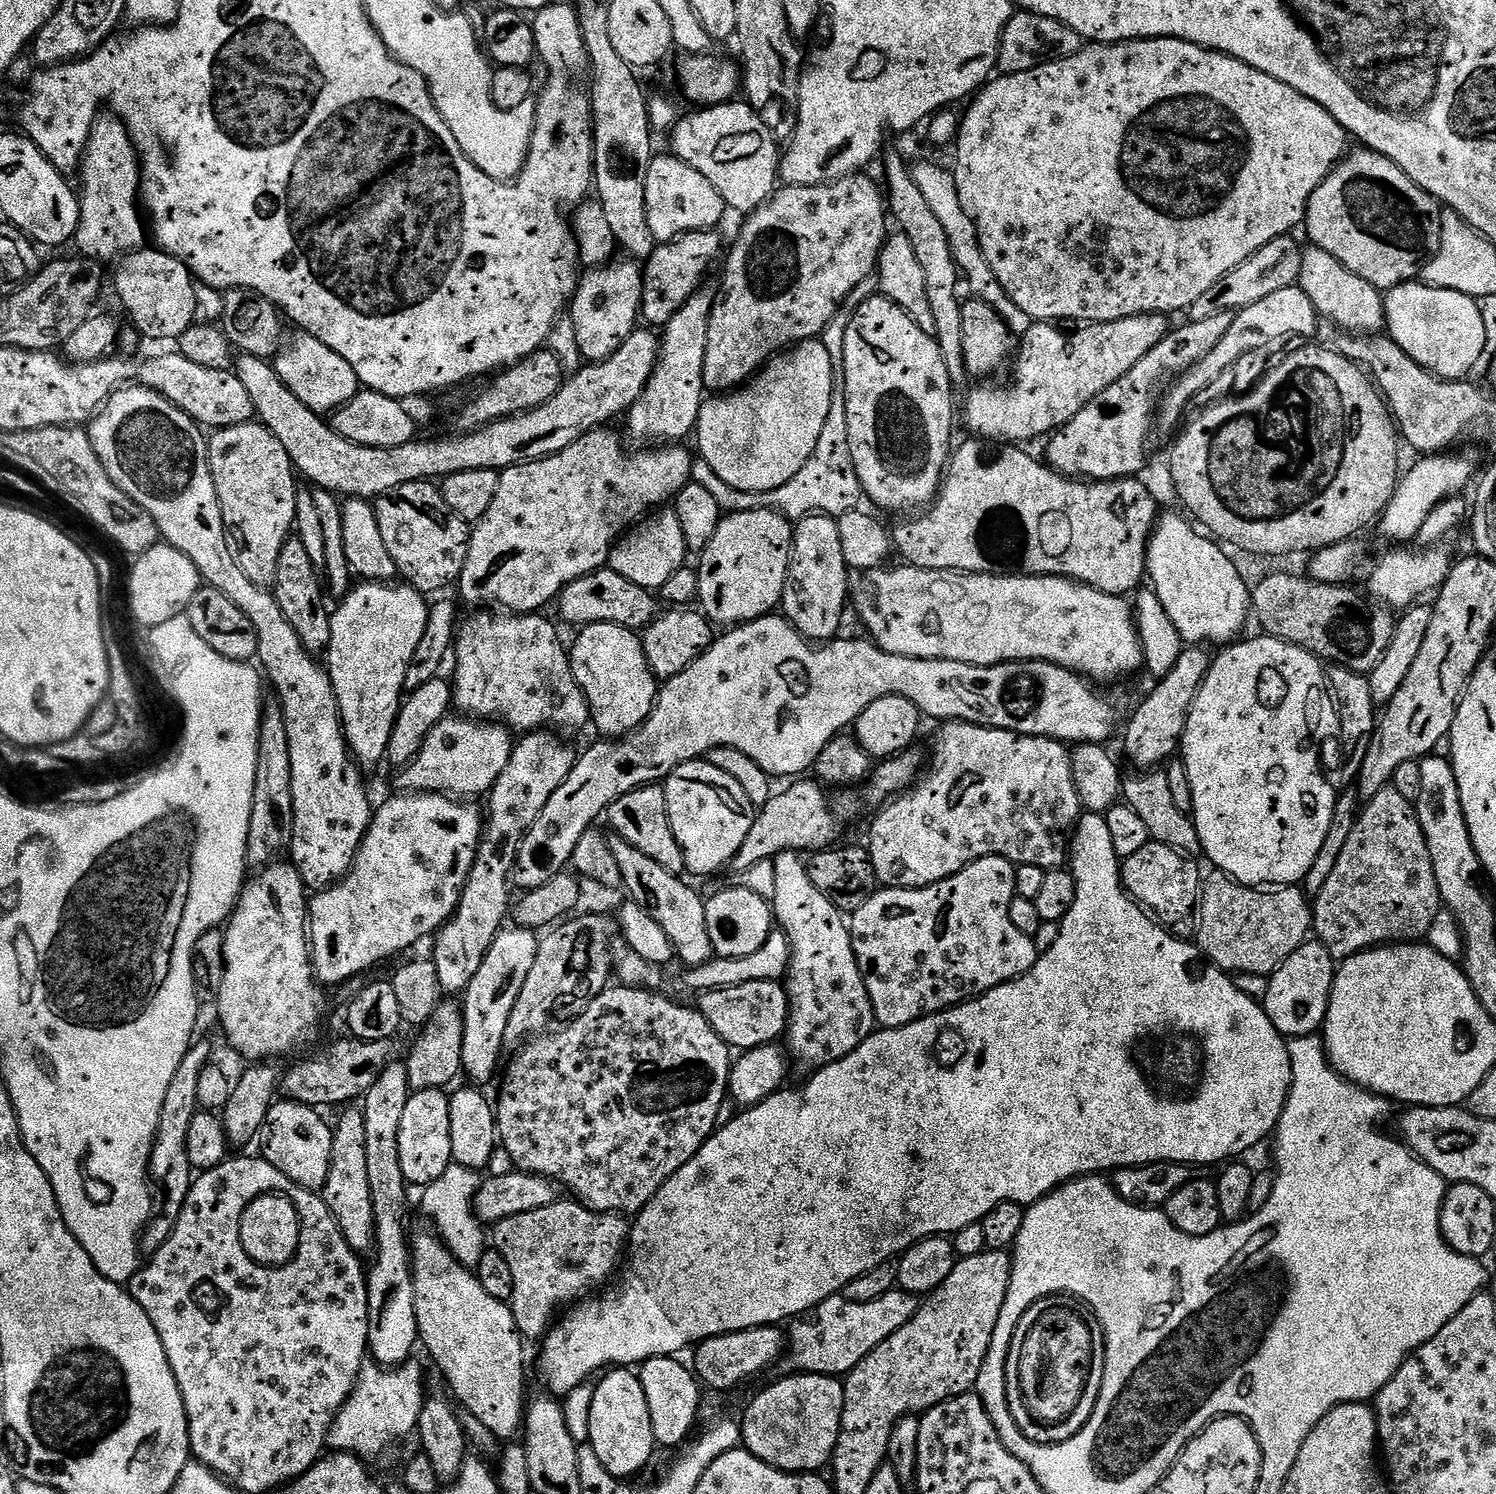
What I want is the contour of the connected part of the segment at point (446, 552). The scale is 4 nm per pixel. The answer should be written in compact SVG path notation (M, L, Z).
M427 480L406 482L375 501L382 542L394 558L397 573L417 592L440 592L448 583L459 581L462 566L468 557L468 543L472 537L470 525L450 506L446 506L443 491Z

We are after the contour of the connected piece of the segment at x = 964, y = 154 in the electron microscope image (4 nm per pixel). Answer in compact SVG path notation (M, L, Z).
M1170 38L1125 40L1122 44L1089 43L1087 46L1081 48L1078 54L1074 54L1070 58L1053 60L1050 64L1043 64L1034 70L1026 70L1022 74L1010 74L1009 76L1000 74L995 78L989 79L988 83L979 92L975 93L974 99L968 106L968 113L963 113L960 121L960 130L954 141L957 164L957 168L954 168L956 189L960 195L962 206L966 210L966 214L976 224L976 238L980 241L980 248L984 252L985 265L990 269L990 272L996 275L996 280L1004 287L1005 294L1026 315L1033 316L1031 319L1036 322L1080 320L1076 322L1083 322L1085 325L1089 325L1118 322L1122 318L1130 318L1131 316L1173 314L1172 312L1180 311L1180 313L1183 313L1185 310L1191 308L1194 302L1198 302L1198 298L1202 298L1202 294L1206 294L1206 290L1210 290L1210 286L1214 286L1214 282L1218 282L1218 278L1230 274L1230 270L1234 270L1242 262L1246 262L1246 258L1250 258L1258 250L1262 250L1262 246L1274 242L1274 238L1278 238L1279 236L1295 233L1297 231L1295 228L1299 224L1301 227L1305 223L1308 214L1308 203L1314 194L1314 190L1318 190L1318 186L1332 173L1332 169L1344 159L1350 148L1350 145L1348 145L1350 137L1345 132L1344 127L1326 109L1318 106L1318 102L1314 102L1302 94L1298 94L1298 90L1294 90L1290 86L1278 82L1278 78L1270 78L1270 74L1266 74L1262 70L1254 70L1246 62L1235 60L1233 56L1227 56L1221 52L1212 52L1208 48L1199 48L1196 44L1191 44L1185 40L1171 40Z

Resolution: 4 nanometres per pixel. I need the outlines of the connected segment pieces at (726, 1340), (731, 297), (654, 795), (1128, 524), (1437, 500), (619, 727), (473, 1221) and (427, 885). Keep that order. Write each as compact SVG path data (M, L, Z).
M769 1326L767 1328L747 1328L741 1332L723 1332L720 1336L711 1336L695 1345L696 1364L694 1371L705 1389L713 1388L716 1392L728 1392L755 1376L760 1376L776 1359L783 1357L786 1352L786 1336L779 1327Z
M868 174L847 176L841 180L834 180L831 184L817 186L815 188L798 188L784 186L767 200L761 208L756 209L747 217L744 229L740 237L732 244L732 253L728 256L728 262L724 266L724 281L719 281L716 301L710 314L710 334L706 342L706 362L704 363L704 386L709 393L727 394L752 379L773 356L803 342L803 340L815 340L821 335L820 331L835 318L844 304L844 299L855 290L859 284L864 284L868 279L873 279L880 263L880 251L884 248L884 242L890 235L890 212L886 207L886 196Z
M645 786L622 794L622 798L618 798L608 808L606 820L612 823L611 831L621 836L626 842L630 842L634 850L642 850L646 858L654 858L654 862L658 862L658 866L666 866L670 874L679 877L685 875L684 855L674 838L674 830L670 826L663 787Z
M968 438L960 449L957 447L951 453L944 483L930 507L923 514L915 518L904 518L897 528L891 529L892 542L897 553L905 556L907 563L914 568L929 568L930 570L950 570L951 572L985 572L991 576L1064 576L1068 580L1078 580L1082 584L1088 584L1091 588L1102 590L1111 596L1127 597L1135 593L1146 580L1146 557L1148 554L1148 541L1151 540L1153 531L1158 521L1156 512L1156 500L1152 492L1143 484L1143 479L1129 478L1126 480L1098 480L1085 482L1080 478L1069 478L1049 466L1043 459L1035 460L1025 449L1020 446L1005 447L1005 452L997 460L987 464L980 453L981 441L976 438Z
M1437 454L1417 459L1417 464L1401 475L1396 493L1390 498L1384 515L1378 521L1378 529L1386 539L1396 540L1392 542L1415 541L1422 530L1422 522L1430 518L1430 510L1451 496L1461 495L1465 491L1463 488L1473 483L1471 462L1464 456L1452 455L1456 454Z
M590 624L579 629L580 637L570 644L572 673L584 696L588 699L588 710L591 723L604 738L623 738L636 731L644 719L652 712L656 702L658 681L646 662L644 641L631 628L623 628L617 624Z
M453 1162L438 1178L438 1182L430 1182L423 1189L424 1212L432 1219L431 1227L444 1245L452 1251L454 1258L467 1268L475 1269L486 1249L486 1228L481 1224L476 1213L472 1211L472 1203L482 1183L482 1176L477 1169L467 1168Z
M413 792L411 794L396 794L392 796L384 805L377 807L372 813L372 825L368 827L368 832L364 835L364 841L360 844L360 849L356 855L356 860L352 864L352 869L345 875L344 879L330 885L329 888L317 891L311 897L308 905L308 918L310 921L310 947L312 950L312 971L316 973L316 979L321 985L344 984L347 980L352 980L355 976L360 976L363 972L371 970L375 964L380 964L383 960L388 960L391 956L396 956L399 952L404 952L407 948L412 948L419 942L422 936L431 937L440 931L440 927L451 920L458 902L460 892L464 888L466 878L474 866L476 851L480 848L480 837L484 831L485 821L482 819L482 812L475 808L475 803L461 802L459 799L442 796L438 792Z

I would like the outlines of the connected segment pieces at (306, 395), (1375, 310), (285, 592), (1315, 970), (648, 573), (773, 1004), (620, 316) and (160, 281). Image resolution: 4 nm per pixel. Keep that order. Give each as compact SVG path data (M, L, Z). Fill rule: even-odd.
M297 331L296 336L287 337L286 343L274 357L274 367L278 378L310 410L321 414L335 414L344 404L349 404L356 393L361 391L362 385L358 374L354 374L354 366L342 358L342 354L334 354L330 346L318 342L308 332Z
M1315 246L1304 248L1302 268L1300 270L1299 288L1306 298L1314 302L1317 313L1325 321L1334 323L1353 334L1376 334L1385 327L1384 296L1381 289L1375 288L1366 278L1358 278L1338 258L1326 254L1326 250Z
M295 534L289 536L282 546L274 595L282 614L286 614L286 622L294 626L294 634L298 634L298 642L302 642L304 649L313 654L327 653L330 646L332 612L330 604L328 608L327 602L324 601L326 588L322 583L321 573L314 566L314 562L310 562L309 552L304 549L299 536Z
M1305 942L1267 977L1268 989L1264 992L1262 1007L1281 1036L1310 1036L1323 1029L1324 1020L1328 1017L1328 1003L1332 997L1332 983L1337 967L1337 961L1332 959L1330 950L1326 950L1324 944Z
M656 510L644 517L635 526L628 529L616 542L615 548L608 554L607 567L613 568L622 578L634 582L638 586L649 590L660 589L678 569L685 567L684 560L690 556L690 549L686 542L686 534L682 534L682 522L678 522L675 510Z
M781 981L746 982L743 986L730 986L699 993L698 1010L710 1022L714 1034L718 1034L732 1050L747 1050L763 1044L775 1044L788 1031L788 989Z
M632 258L613 259L612 263L605 264L602 268L594 268L585 271L580 277L580 282L576 286L576 292L570 301L570 319L574 326L574 334L578 338L580 355L588 362L603 362L620 349L630 338L632 332L637 331L636 319L641 319L640 304L644 300L644 277L642 268L635 259Z
M145 246L139 252L123 257L116 266L116 296L128 311L129 318L136 323L133 324L135 331L145 341L179 341L180 336L197 323L194 298L197 281L181 260L155 246Z

